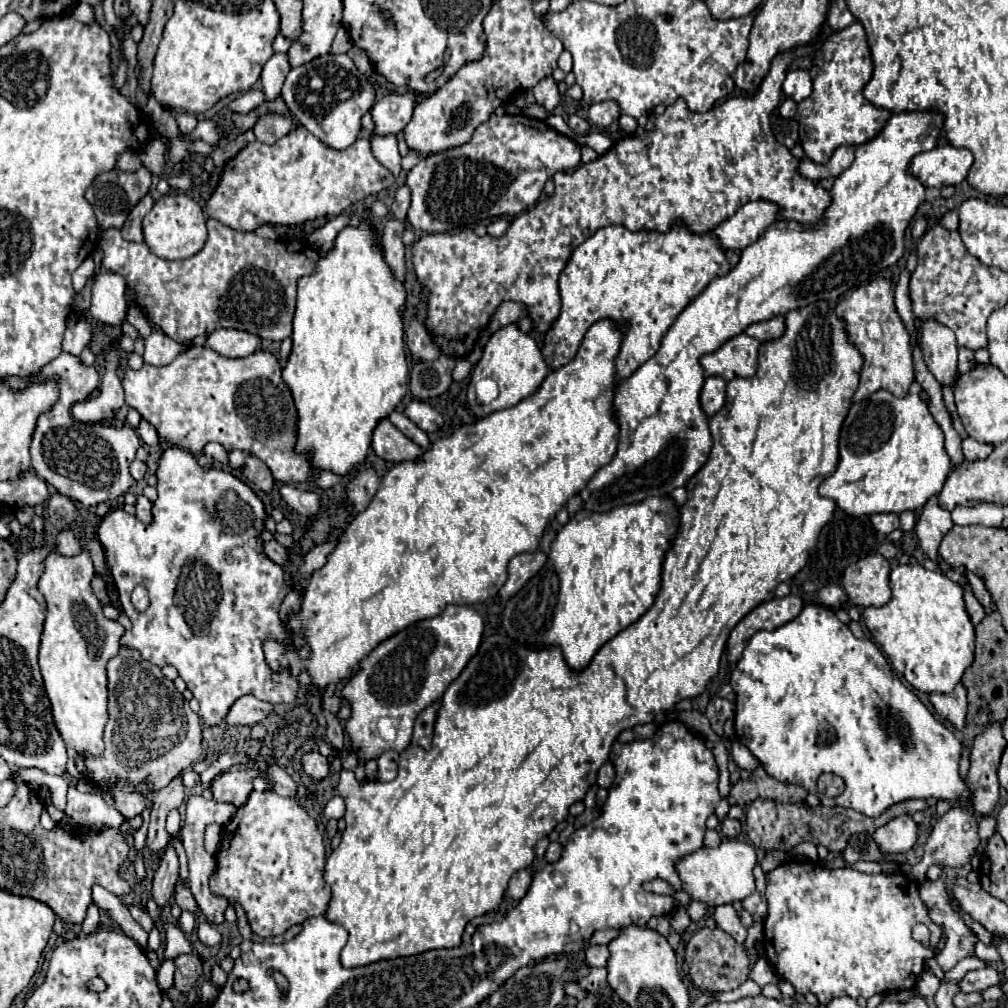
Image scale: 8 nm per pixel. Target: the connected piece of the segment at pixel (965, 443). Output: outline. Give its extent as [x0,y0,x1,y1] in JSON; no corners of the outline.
[962,438,994,460]

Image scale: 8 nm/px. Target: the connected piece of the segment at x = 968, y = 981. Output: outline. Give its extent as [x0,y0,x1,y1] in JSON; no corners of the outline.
[958,966,1000,992]

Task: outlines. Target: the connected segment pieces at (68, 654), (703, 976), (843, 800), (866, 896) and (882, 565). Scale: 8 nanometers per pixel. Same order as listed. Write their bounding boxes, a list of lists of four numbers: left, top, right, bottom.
[[38,550,124,756],[686,928,750,992],[730,606,968,818],[764,862,942,1006],[842,554,890,606]]

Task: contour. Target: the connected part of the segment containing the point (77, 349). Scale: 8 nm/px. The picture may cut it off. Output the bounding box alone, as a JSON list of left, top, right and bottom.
[64,320,94,356]

